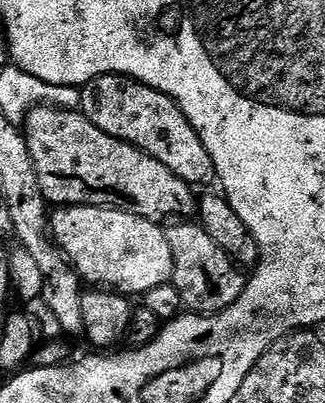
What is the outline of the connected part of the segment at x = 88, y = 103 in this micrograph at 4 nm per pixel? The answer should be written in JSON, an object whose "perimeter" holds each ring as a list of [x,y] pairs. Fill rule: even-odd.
{"perimeter":[[[98,76],[82,85],[81,111],[91,119],[93,126],[157,158],[185,183],[192,186],[216,183],[213,158],[209,158],[205,142],[201,142],[197,130],[191,125],[189,118],[185,118],[173,97],[138,84],[129,76]]]}

